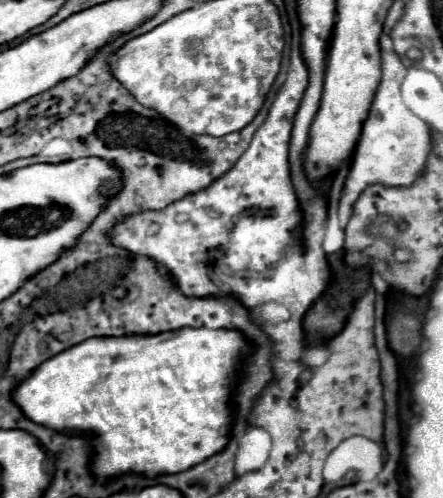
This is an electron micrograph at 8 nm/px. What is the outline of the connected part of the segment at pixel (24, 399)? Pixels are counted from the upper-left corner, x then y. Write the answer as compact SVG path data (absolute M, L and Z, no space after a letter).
M182 328L176 332L164 332L156 336L122 336L122 338L90 338L84 340L52 358L42 362L16 390L12 390L12 400L24 410L24 416L40 426L48 426L50 430L82 430L84 436L92 440L92 474L96 474L96 482L108 482L108 478L116 478L116 474L144 474L148 478L156 478L160 474L176 474L192 468L194 464L202 462L224 450L228 442L228 430L232 426L232 404L230 392L234 390L234 374L240 366L242 356L250 354L252 348L246 338L236 330L210 330L210 328Z

